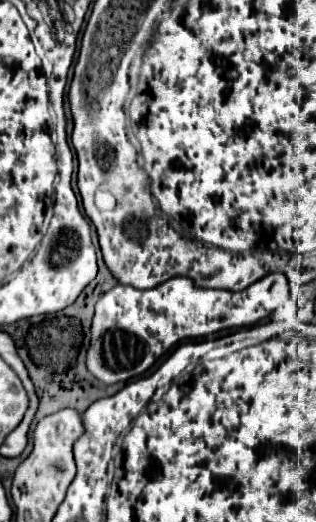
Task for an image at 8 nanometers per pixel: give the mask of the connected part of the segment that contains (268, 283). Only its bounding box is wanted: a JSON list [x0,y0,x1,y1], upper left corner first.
[86,273,290,385]

